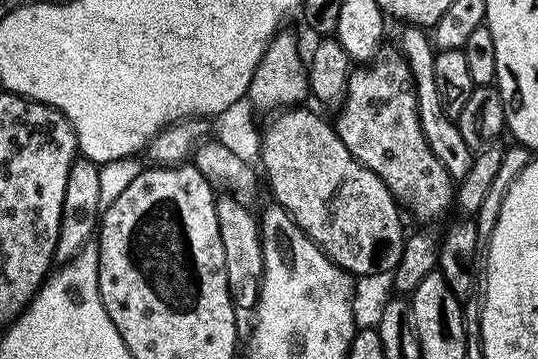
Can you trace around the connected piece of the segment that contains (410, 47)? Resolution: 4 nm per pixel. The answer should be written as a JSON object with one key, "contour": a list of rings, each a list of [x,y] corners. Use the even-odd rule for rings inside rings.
{"contour":[[[404,26],[399,35],[399,51],[410,67],[411,78],[415,85],[415,94],[418,99],[418,115],[421,119],[422,130],[425,131],[426,141],[430,149],[439,158],[442,165],[454,177],[462,177],[468,173],[473,163],[473,151],[462,138],[458,124],[448,116],[443,109],[440,96],[437,93],[436,79],[433,78],[433,63],[435,49],[420,26]]]}

